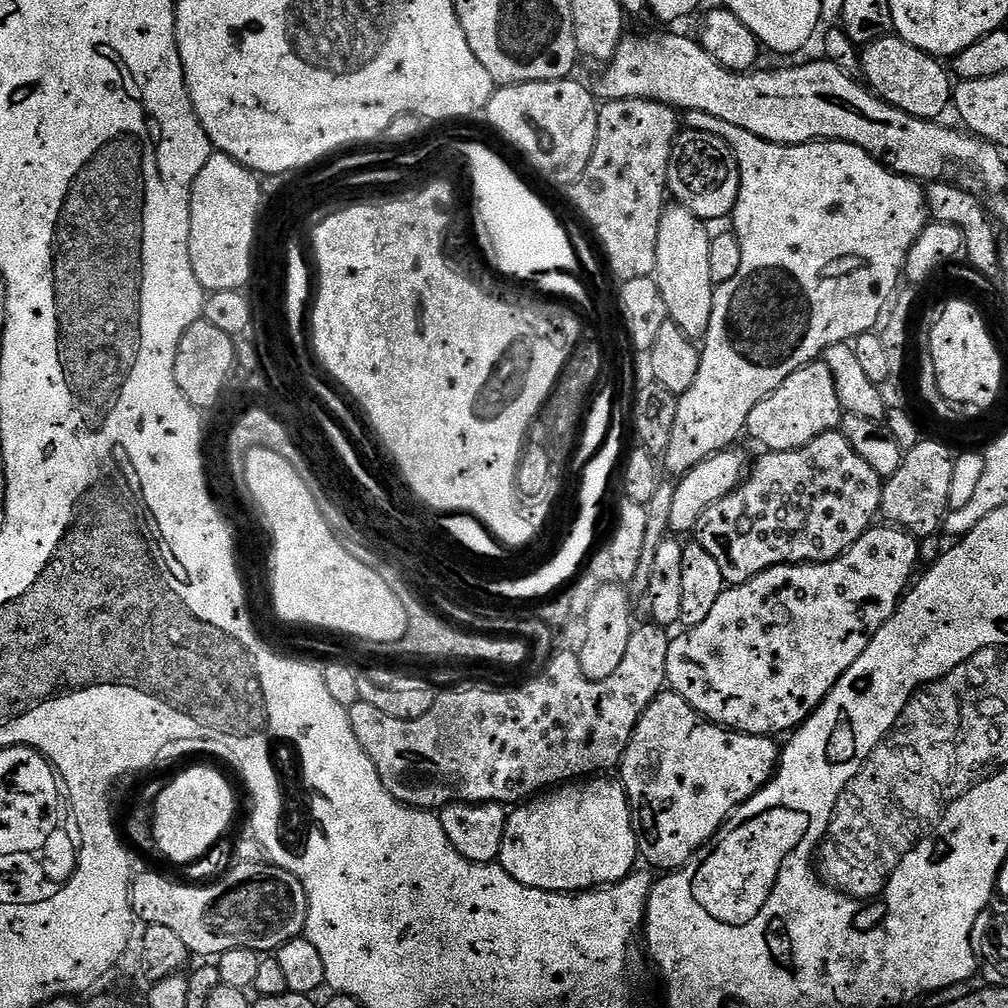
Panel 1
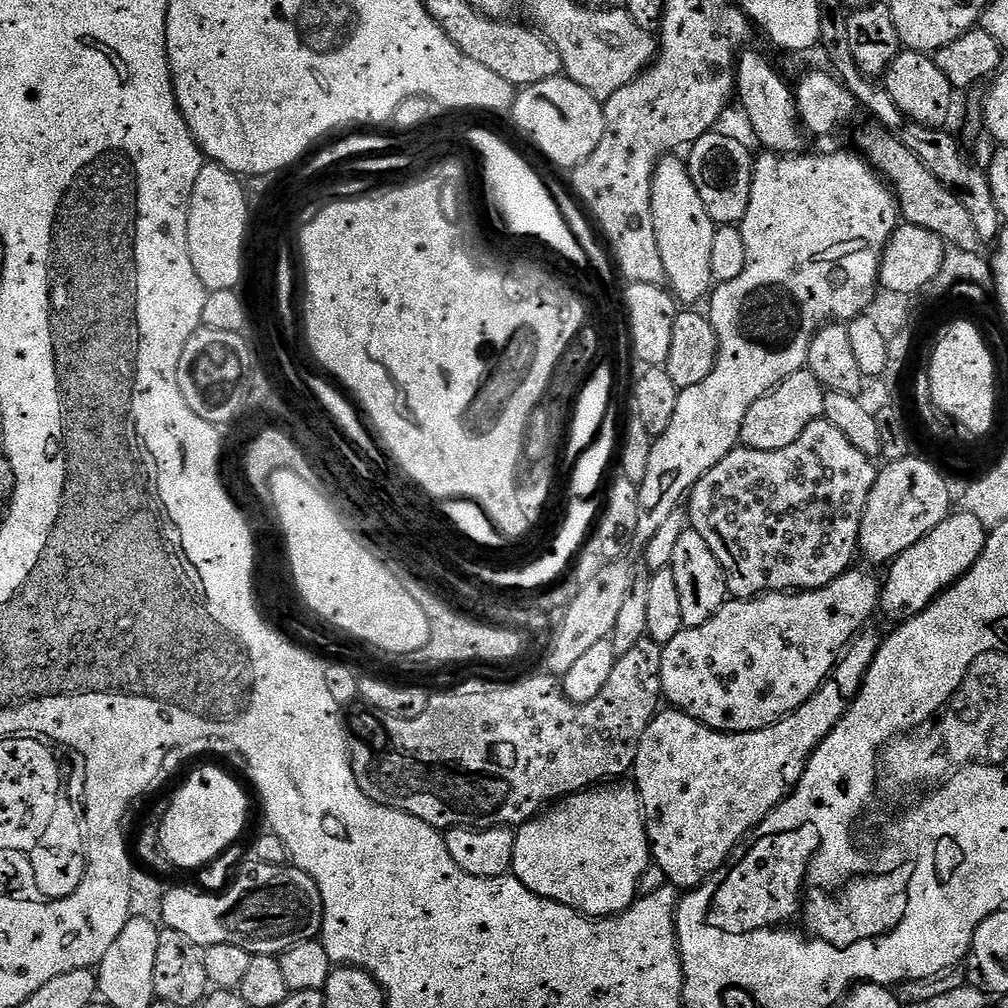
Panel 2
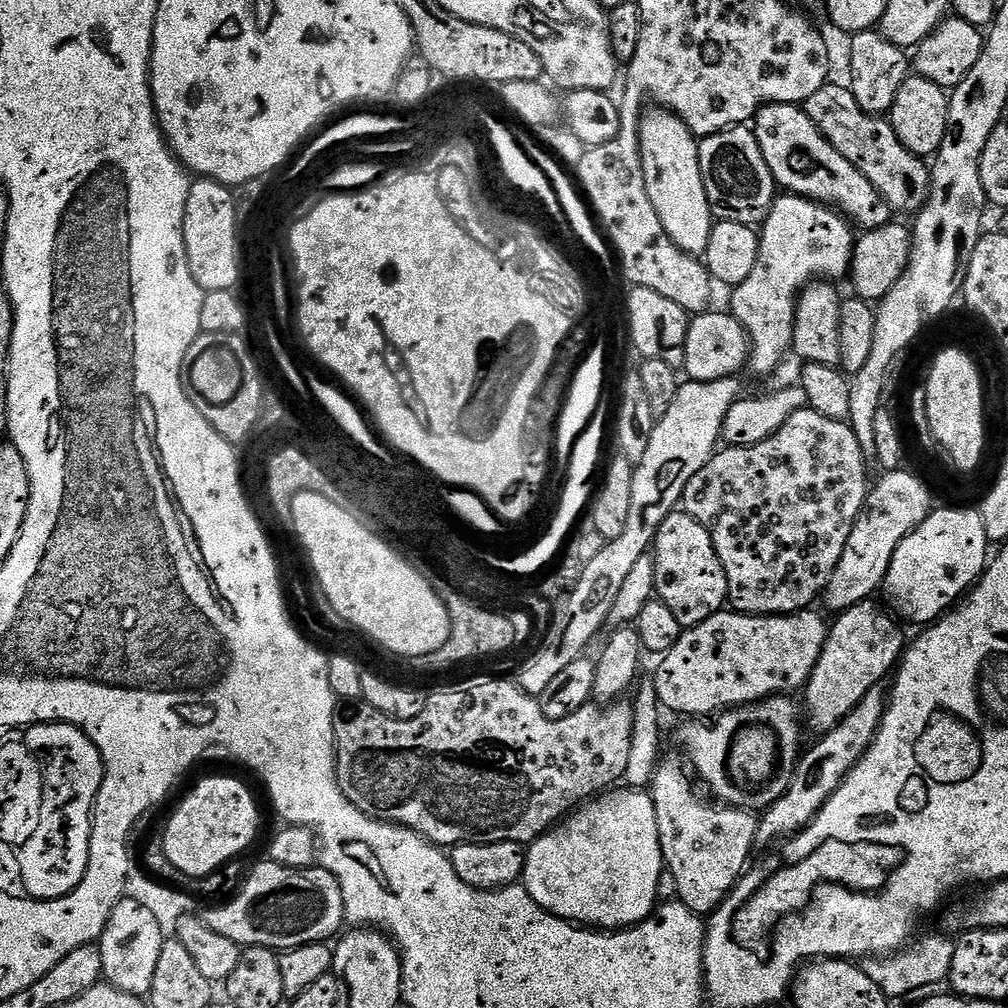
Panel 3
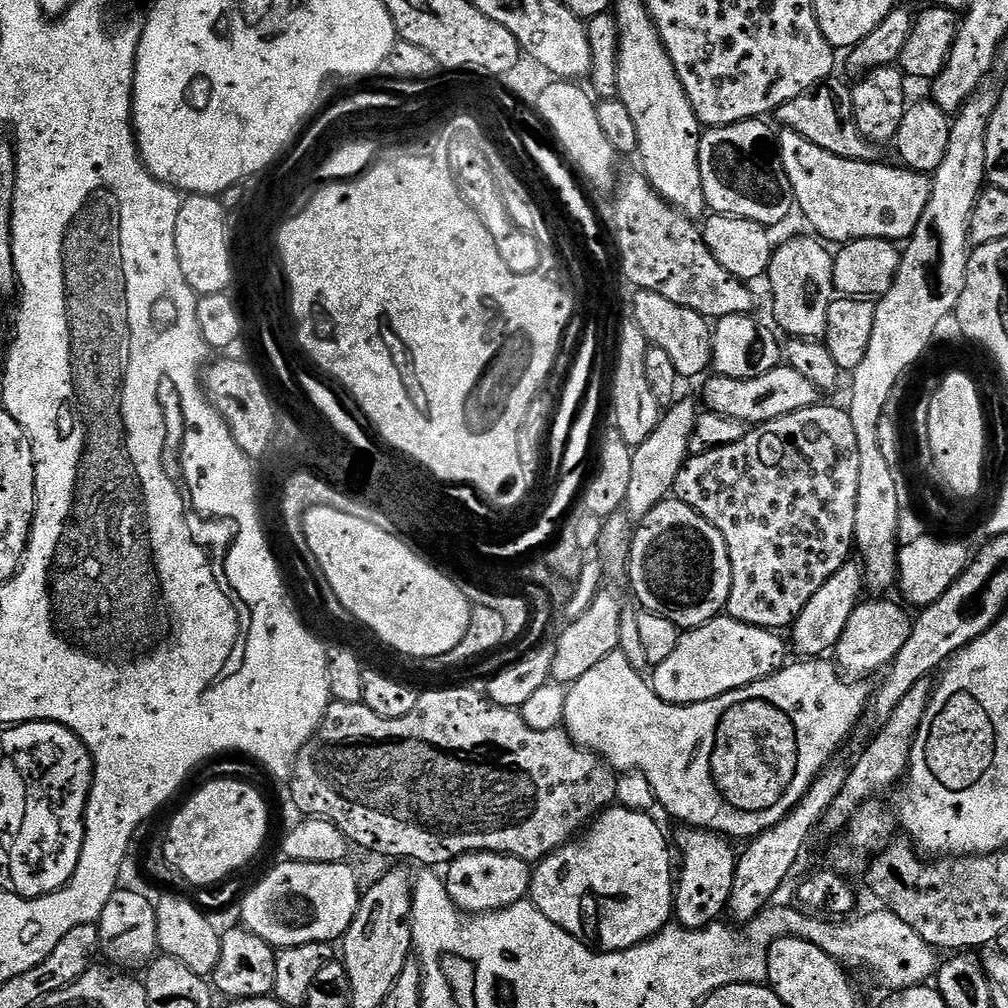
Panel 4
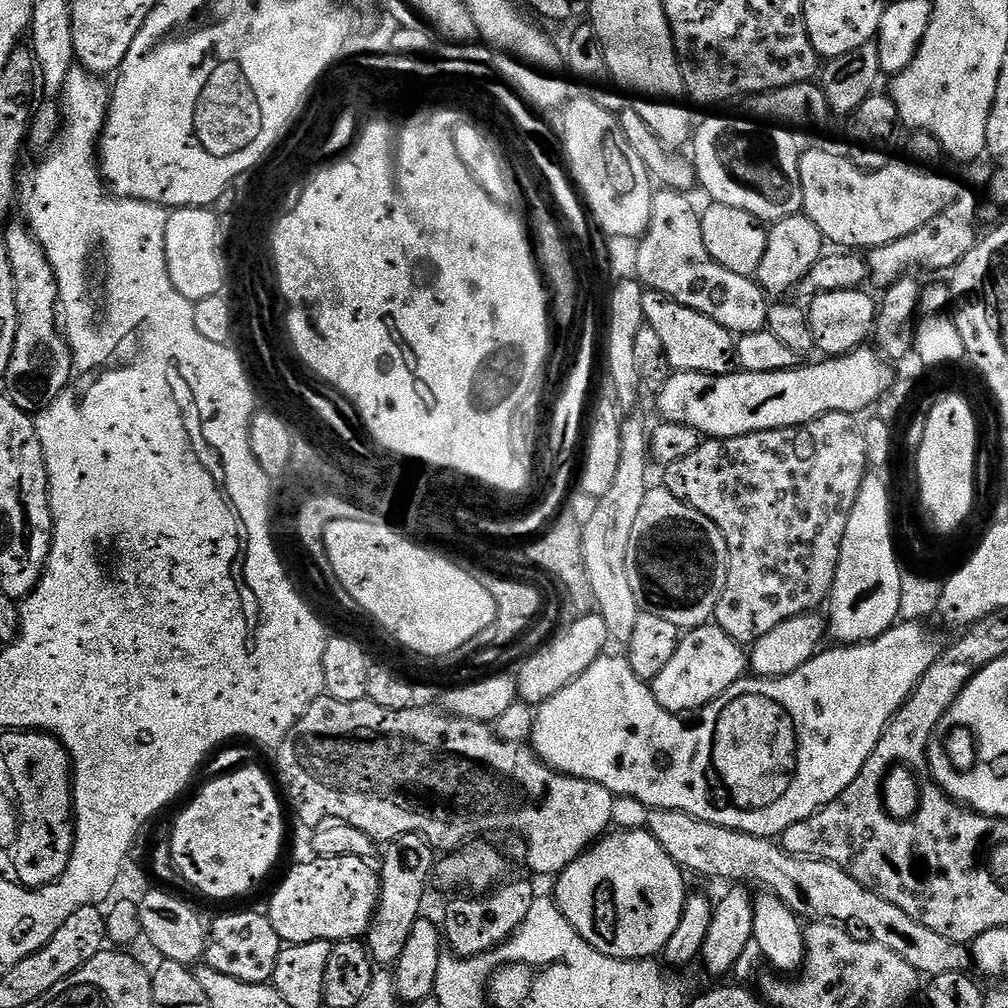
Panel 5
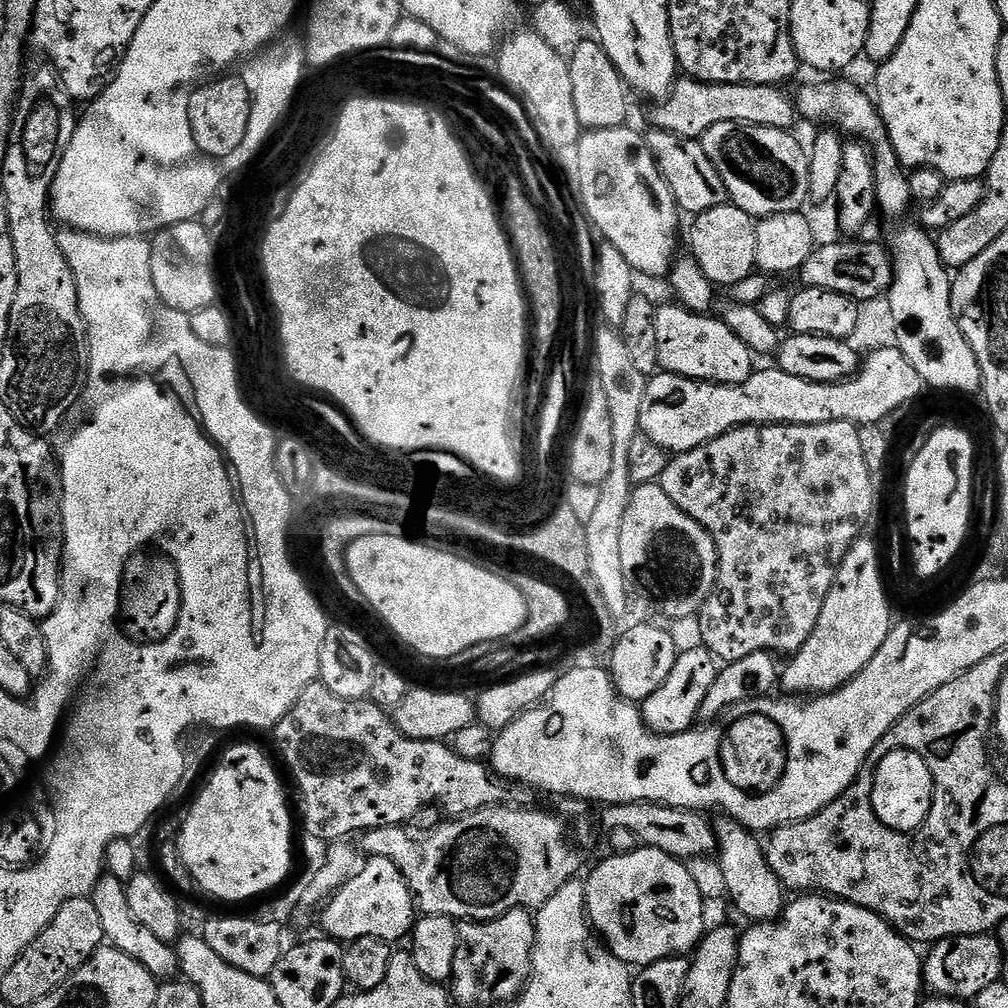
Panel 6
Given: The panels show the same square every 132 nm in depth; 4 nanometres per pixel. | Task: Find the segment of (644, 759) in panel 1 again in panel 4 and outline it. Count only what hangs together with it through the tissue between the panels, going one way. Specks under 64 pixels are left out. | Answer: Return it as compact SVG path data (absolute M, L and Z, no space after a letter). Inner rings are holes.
M867 600L857 604L854 614L850 614L850 622L846 622L846 630L842 630L842 638L834 649L835 663L848 678L868 678L864 676L883 673L906 645L912 630L913 617L908 616L907 607L899 608L892 600ZM684 826L679 829L674 844L680 847L684 861L678 864L678 879L674 884L674 916L683 928L705 928L707 924L717 923L725 915L730 898L730 886L734 886L737 849L732 849L725 837L702 828Z

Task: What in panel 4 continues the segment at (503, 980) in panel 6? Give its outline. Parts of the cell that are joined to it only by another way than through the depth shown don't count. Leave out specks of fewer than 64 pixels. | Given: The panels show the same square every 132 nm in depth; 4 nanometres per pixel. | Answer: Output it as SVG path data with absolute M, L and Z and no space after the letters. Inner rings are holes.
M467 852L447 865L442 879L454 906L462 912L479 914L482 912L498 912L502 908L514 906L520 900L529 899L532 886L533 865L529 861L511 856L505 852Z

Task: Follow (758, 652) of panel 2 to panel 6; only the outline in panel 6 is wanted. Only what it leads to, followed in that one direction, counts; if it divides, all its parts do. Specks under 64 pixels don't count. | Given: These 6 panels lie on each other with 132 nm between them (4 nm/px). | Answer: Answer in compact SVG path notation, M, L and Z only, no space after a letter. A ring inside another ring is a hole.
M695 646L688 648L677 655L674 662L674 670L642 702L642 711L644 714L644 725L649 732L657 732L660 736L673 736L679 732L689 731L697 723L700 715L702 702L706 702L706 694L710 691L710 686L714 686L714 678L718 671L718 661L707 648Z

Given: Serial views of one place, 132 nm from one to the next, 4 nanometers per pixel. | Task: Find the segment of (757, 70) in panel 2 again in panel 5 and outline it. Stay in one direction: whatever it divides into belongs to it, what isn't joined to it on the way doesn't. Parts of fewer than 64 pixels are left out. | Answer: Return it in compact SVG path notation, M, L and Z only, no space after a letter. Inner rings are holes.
M812 148L809 152L801 151L798 166L798 178L802 182L802 214L810 218L814 226L818 226L829 245L837 244L835 247L840 250L871 250L898 242L898 238L906 238L922 230L926 222L934 222L938 214L958 202L962 191L962 185L952 176L926 176L915 172L918 171L915 167L895 166L880 168L876 172L863 172L854 167L851 160L840 156Z

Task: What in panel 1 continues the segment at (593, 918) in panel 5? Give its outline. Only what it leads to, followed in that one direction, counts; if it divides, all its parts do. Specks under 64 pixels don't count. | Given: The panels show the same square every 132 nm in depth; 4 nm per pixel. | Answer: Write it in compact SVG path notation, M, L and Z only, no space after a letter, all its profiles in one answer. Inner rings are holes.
M585 778L513 807L502 834L498 863L522 886L547 892L586 892L626 878L637 867L636 860L638 864L636 829L632 826L632 807L628 805L624 785L616 778Z

